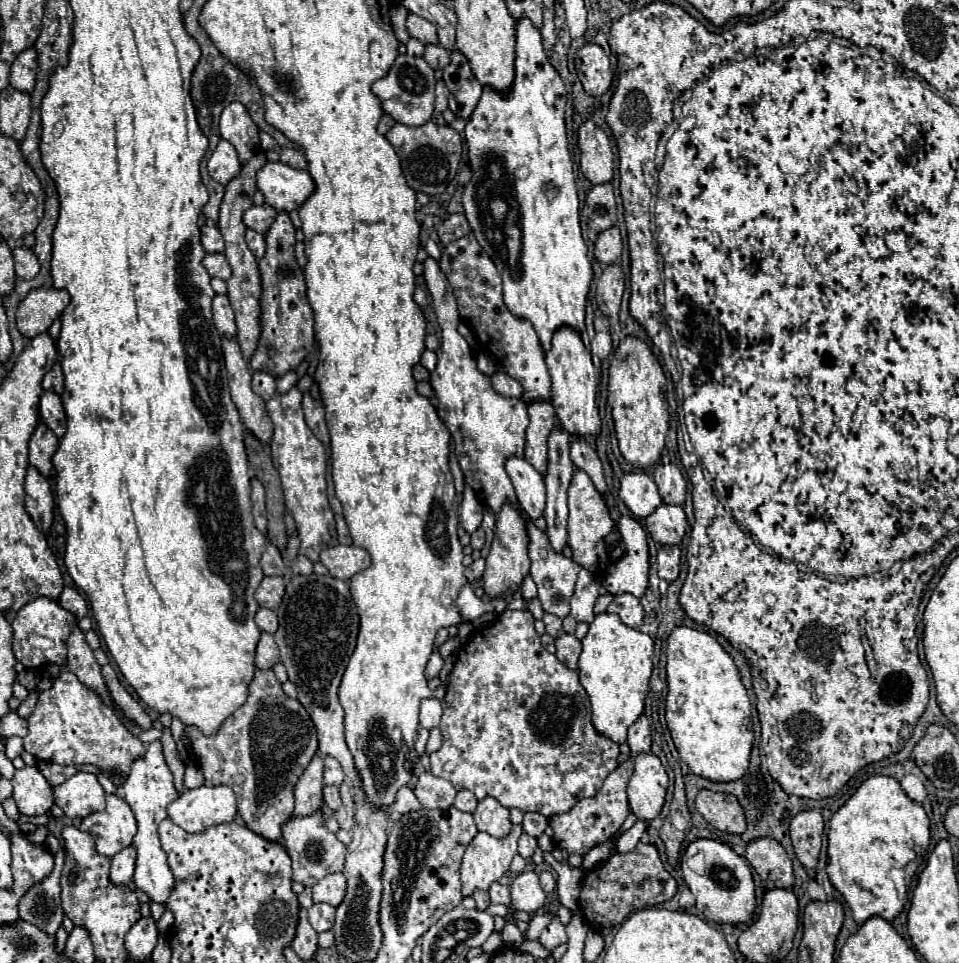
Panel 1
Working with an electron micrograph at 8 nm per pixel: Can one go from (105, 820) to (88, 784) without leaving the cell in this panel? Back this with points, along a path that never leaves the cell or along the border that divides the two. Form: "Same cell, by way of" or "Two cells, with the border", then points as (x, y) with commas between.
Two cells, with the border (77, 822), (79, 820), (84, 819), (84, 817), (91, 815), (92, 813), (103, 811), (106, 808), (107, 794)

